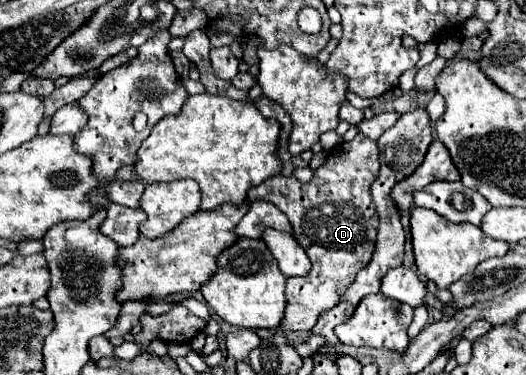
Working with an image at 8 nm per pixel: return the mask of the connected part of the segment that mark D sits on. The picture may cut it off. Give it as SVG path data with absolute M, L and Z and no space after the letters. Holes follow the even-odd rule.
M359 133L353 141L341 143L333 149L325 163L313 171L309 183L301 183L297 177L277 175L247 191L249 203L269 201L289 217L293 237L313 263L305 277L289 277L287 281L287 309L281 323L283 331L311 331L319 315L337 305L341 295L355 281L355 275L371 261L379 227L377 207L371 199L371 183L377 179L377 173L377 143ZM323 205L333 205L335 211L321 211Z

